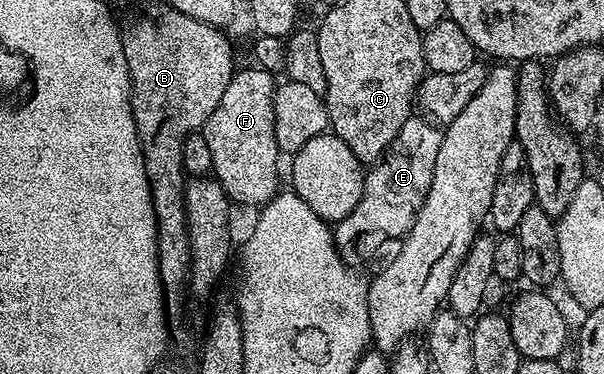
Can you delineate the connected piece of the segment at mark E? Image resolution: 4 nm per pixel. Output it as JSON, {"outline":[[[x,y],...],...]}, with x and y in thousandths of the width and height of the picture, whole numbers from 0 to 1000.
{"outline":[[[707,313],[677,316],[634,422],[603,465],[601,524],[591,537],[591,559],[551,607],[555,660],[576,714],[593,717],[594,703],[611,701],[632,660],[659,652],[677,623],[710,516],[732,374],[728,332]]]}

